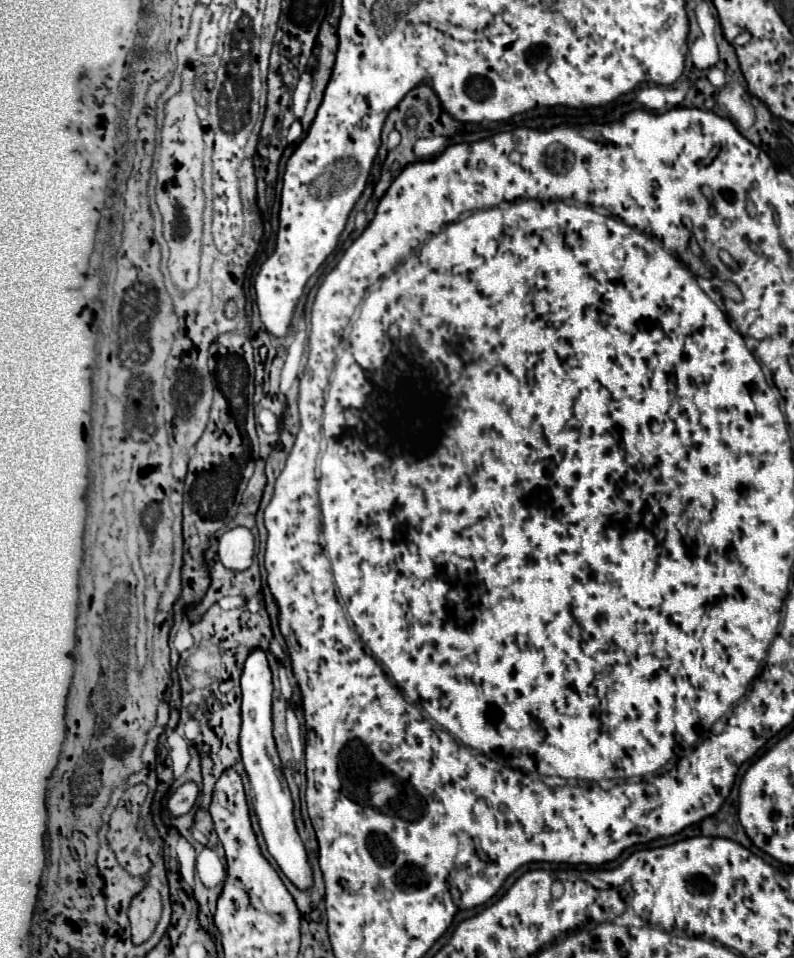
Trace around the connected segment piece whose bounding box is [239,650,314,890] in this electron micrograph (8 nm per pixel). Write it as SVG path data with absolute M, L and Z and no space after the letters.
M254 650L246 664L240 678L242 692L241 703L241 730L239 746L241 760L248 772L252 792L254 792L254 810L266 840L266 848L270 856L276 860L284 876L298 888L308 890L312 888L312 868L308 864L306 848L298 836L296 824L294 824L294 802L286 784L286 778L282 774L282 764L274 746L272 738L272 678L266 654L262 650Z

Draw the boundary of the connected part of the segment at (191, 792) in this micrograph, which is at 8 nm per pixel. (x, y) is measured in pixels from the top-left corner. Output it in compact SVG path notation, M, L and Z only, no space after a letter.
M186 782L182 784L168 800L168 810L172 816L182 816L186 812L190 812L190 808L194 806L198 796L198 786L194 782Z

